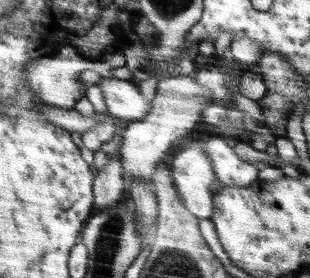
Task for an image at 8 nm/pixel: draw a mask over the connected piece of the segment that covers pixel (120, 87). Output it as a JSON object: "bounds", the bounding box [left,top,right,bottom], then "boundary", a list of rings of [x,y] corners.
{"bounds":[98,79,152,122],"boundary":[[[104,79],[98,86],[103,94],[104,109],[124,122],[140,120],[152,110],[151,102],[142,96],[132,80]]]}

